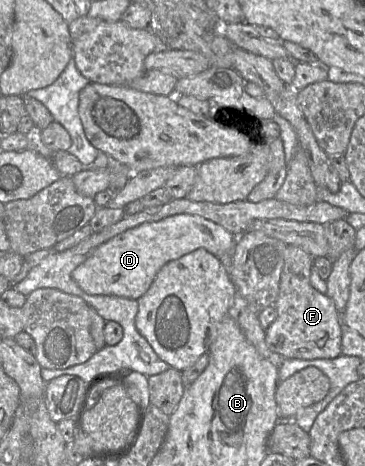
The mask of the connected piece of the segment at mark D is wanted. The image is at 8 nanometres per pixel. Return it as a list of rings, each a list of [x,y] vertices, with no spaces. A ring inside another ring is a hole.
[[[178,214],[156,222],[148,222],[128,229],[97,247],[71,274],[76,284],[89,295],[108,295],[138,300],[144,295],[159,270],[169,261],[176,260],[196,249],[203,248],[216,257],[232,254],[236,243],[233,234],[222,226],[198,215]]]

